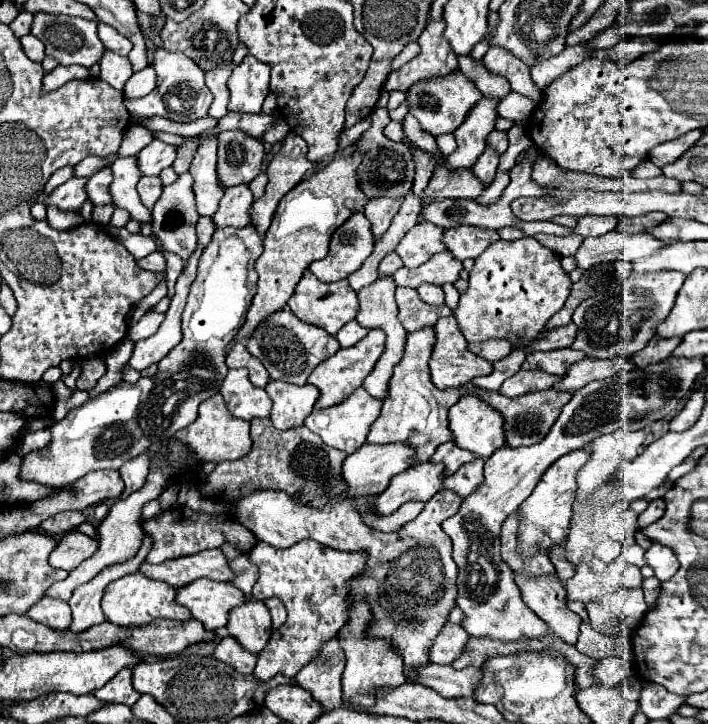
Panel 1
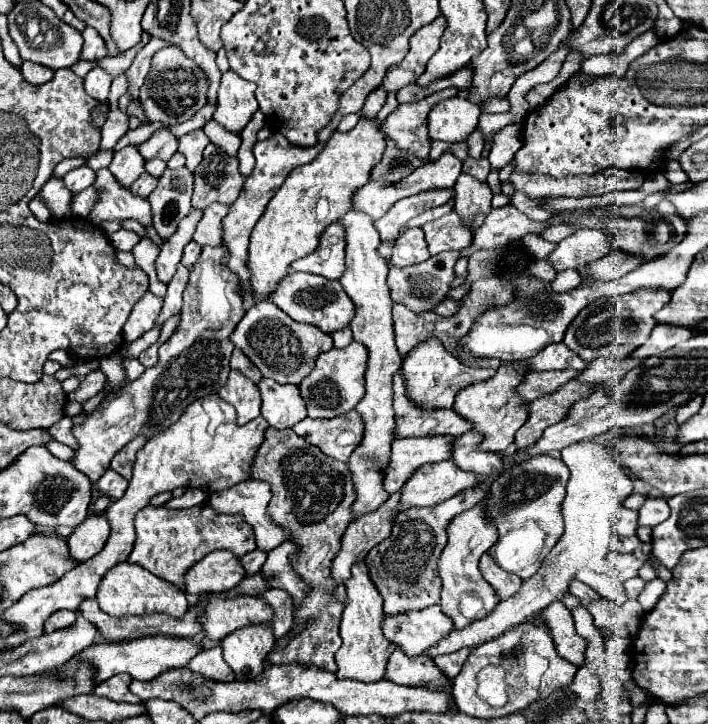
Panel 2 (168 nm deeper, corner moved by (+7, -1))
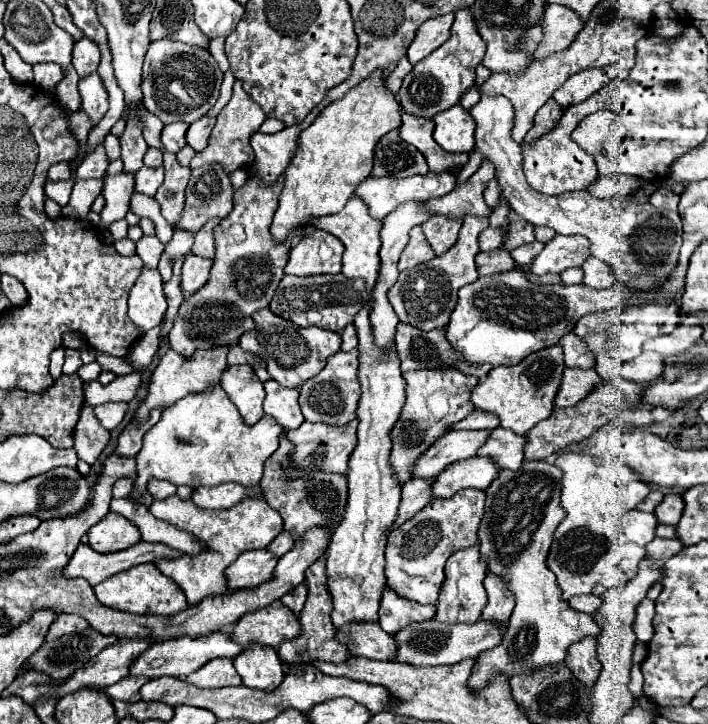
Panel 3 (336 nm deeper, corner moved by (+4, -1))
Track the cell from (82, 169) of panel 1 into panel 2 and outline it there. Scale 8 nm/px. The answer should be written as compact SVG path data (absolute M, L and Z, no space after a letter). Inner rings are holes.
M99 149L93 157L87 159L87 165L97 171L97 169L101 169L101 167L107 167L111 159L113 159L113 151L111 151L111 149L107 149L107 151L105 151L105 149Z

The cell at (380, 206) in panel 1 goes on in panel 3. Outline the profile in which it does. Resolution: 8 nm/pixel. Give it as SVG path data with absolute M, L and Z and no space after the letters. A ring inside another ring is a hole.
M428 173L428 175L412 175L406 179L396 179L396 177L368 177L368 181L360 183L360 189L356 189L356 195L368 205L370 215L374 219L384 219L390 211L396 209L396 205L416 199L416 201L428 201L434 197L442 197L450 193L456 187L456 175L454 173Z

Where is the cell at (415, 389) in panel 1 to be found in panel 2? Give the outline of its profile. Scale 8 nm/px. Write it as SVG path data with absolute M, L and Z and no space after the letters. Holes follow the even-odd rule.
M401 371L393 379L395 389L395 413L397 427L395 437L411 437L411 435L463 435L473 427L465 421L465 417L457 417L451 409L435 409L423 411L405 401L405 385Z

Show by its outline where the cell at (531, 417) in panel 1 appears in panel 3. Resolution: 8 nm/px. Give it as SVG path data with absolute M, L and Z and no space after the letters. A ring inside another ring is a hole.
M616 379L616 381L602 381L598 385L594 385L594 389L576 405L568 407L568 409L554 409L552 415L544 421L538 421L526 435L526 447L524 447L524 457L530 459L546 459L552 453L568 447L570 443L578 443L586 437L590 437L596 429L600 429L602 425L614 421L614 419L624 419L626 423L632 423L636 427L644 427L648 423L654 421L654 415L650 409L634 409L634 403L640 399L642 393L642 385L624 381L624 379Z

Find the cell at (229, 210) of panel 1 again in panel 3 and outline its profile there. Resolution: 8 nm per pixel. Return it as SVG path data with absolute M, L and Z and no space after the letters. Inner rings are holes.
M214 217L212 221L208 221L198 233L196 233L196 243L192 247L194 255L200 257L214 257L214 227L220 223L218 217Z

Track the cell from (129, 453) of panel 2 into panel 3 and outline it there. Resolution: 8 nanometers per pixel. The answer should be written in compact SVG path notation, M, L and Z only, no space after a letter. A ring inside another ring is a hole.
M156 409L156 413L152 413L152 417L150 417L140 429L124 429L124 431L120 433L120 437L118 437L118 447L116 447L114 453L120 455L120 457L136 457L136 453L138 453L140 447L142 447L142 437L144 437L144 433L146 433L152 425L156 425L158 419L160 419L160 409Z

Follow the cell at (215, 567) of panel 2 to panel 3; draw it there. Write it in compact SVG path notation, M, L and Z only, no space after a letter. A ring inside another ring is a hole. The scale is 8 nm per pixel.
M266 549L244 551L240 557L224 569L224 579L230 591L252 587L264 583L272 575L272 565L276 565L276 557L272 557Z

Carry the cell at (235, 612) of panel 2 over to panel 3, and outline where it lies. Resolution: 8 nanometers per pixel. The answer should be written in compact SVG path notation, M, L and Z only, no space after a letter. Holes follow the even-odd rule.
M268 605L264 609L244 613L230 633L230 639L242 647L250 641L258 641L262 645L278 645L284 639L292 639L300 633L298 617L284 605Z

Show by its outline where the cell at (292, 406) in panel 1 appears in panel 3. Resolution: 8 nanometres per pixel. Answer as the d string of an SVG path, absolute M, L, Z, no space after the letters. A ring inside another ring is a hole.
M268 379L264 383L264 389L266 389L264 413L274 417L276 423L280 423L286 431L296 429L304 421L304 415L300 413L298 405L298 391L282 387L274 379Z

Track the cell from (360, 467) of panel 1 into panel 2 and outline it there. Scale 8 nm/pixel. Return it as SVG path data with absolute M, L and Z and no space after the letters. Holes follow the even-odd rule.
M407 437L395 439L391 461L385 467L385 489L395 493L415 473L417 467L451 459L453 441L457 437Z

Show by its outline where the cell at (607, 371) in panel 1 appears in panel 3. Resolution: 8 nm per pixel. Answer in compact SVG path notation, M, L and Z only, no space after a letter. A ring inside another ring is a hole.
M646 351L640 357L626 363L626 379L634 383L650 383L654 381L664 367L664 357L660 353Z

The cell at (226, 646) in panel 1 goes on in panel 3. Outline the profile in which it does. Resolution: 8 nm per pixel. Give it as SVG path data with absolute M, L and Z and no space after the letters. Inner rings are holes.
M212 659L206 665L202 665L198 671L186 677L188 683L200 685L200 687L228 687L228 685L240 685L242 679L236 673L232 659Z

